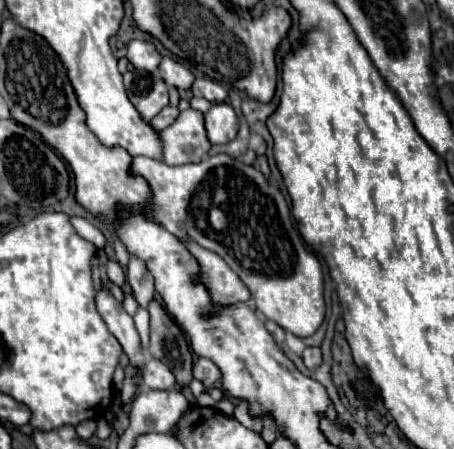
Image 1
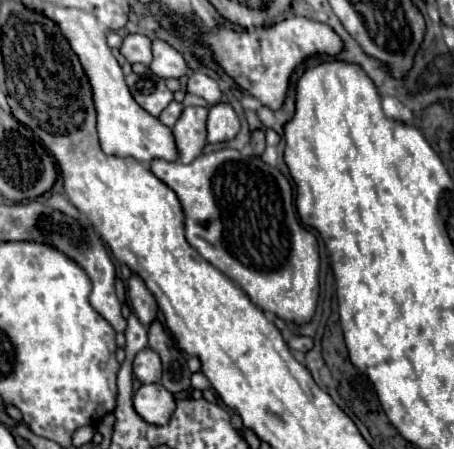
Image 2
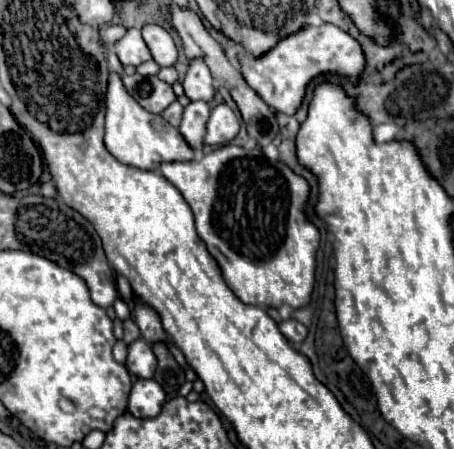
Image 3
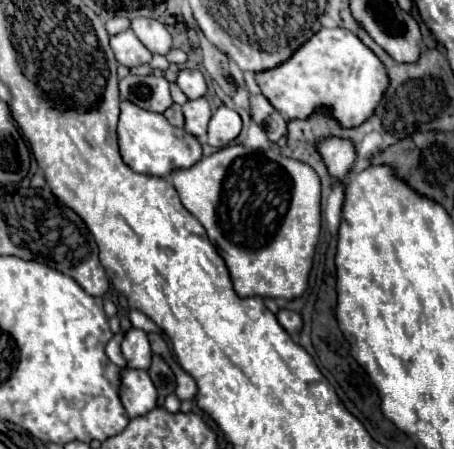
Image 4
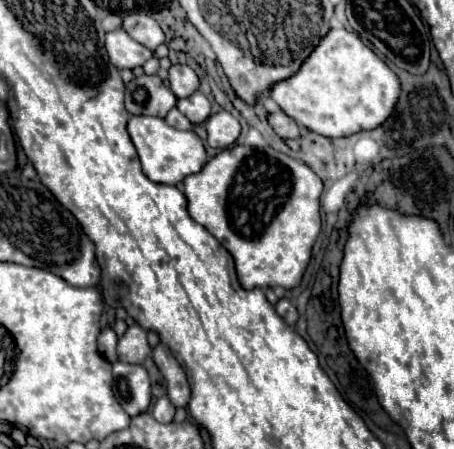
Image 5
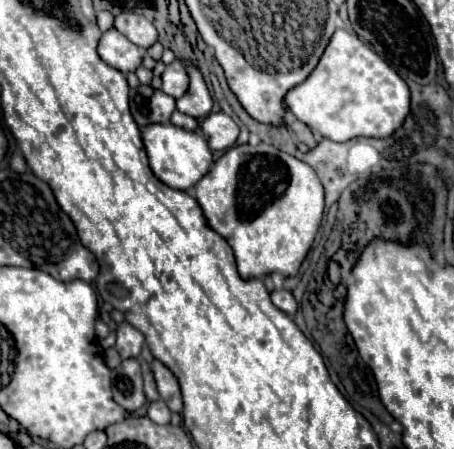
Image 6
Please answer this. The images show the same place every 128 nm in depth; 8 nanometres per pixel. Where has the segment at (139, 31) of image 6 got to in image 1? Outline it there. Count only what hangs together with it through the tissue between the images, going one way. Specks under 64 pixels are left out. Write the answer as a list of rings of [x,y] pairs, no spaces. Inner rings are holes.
[[[170,56],[162,58],[160,76],[164,78],[164,82],[168,86],[176,86],[176,88],[190,88],[192,80],[194,80],[194,74],[184,64],[180,64],[178,60],[174,60]]]

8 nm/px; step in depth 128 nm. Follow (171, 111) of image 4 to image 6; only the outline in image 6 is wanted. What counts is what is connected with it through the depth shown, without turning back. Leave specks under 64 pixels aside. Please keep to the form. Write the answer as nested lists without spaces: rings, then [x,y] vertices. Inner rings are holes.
[[[174,112],[172,114],[172,120],[170,120],[174,126],[178,126],[178,128],[184,128],[184,130],[196,130],[198,128],[198,122],[196,122],[196,118],[192,118],[192,116],[188,116],[188,114],[182,114],[182,112]]]

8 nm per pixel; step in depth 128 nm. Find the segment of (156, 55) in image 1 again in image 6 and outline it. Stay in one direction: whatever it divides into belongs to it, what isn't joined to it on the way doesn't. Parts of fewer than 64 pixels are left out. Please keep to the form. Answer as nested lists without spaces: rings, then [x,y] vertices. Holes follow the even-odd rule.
[[[110,28],[100,38],[98,54],[112,68],[128,74],[128,72],[134,72],[142,64],[142,58],[146,56],[146,48],[132,44],[116,28]]]

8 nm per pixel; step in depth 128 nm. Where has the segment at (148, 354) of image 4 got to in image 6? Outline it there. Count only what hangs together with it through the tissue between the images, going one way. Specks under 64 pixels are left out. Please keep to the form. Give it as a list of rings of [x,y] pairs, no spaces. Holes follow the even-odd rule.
[[[122,322],[116,330],[116,350],[120,352],[122,358],[136,358],[142,350],[144,336],[140,330],[132,328],[128,322]]]

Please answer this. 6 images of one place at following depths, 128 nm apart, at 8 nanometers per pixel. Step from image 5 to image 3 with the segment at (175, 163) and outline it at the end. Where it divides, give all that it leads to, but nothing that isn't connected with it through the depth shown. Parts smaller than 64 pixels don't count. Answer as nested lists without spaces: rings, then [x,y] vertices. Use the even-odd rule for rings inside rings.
[[[118,74],[110,76],[108,96],[106,96],[106,136],[104,144],[108,152],[122,164],[140,168],[140,170],[158,170],[162,162],[168,160],[192,160],[194,150],[182,138],[178,128],[170,126],[160,114],[152,114],[144,110],[122,86]]]

